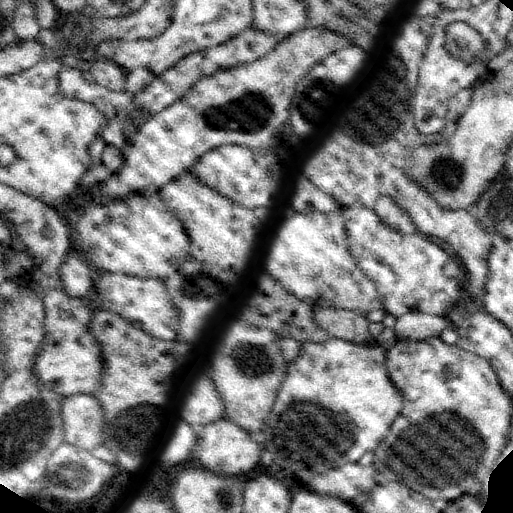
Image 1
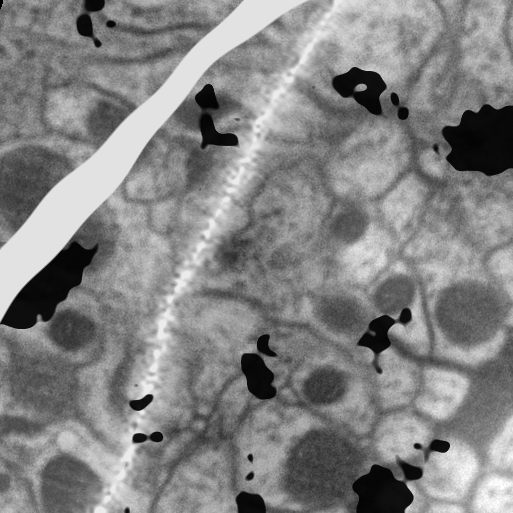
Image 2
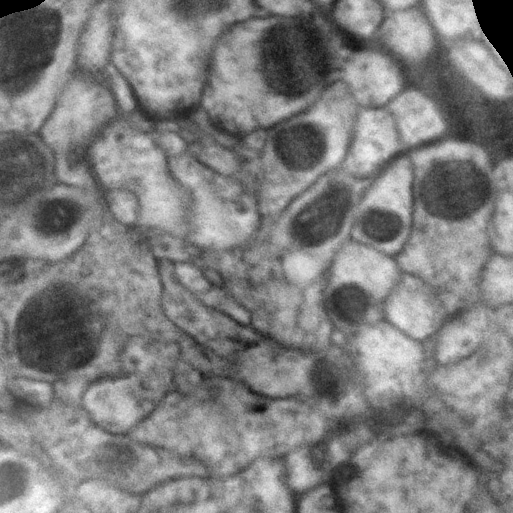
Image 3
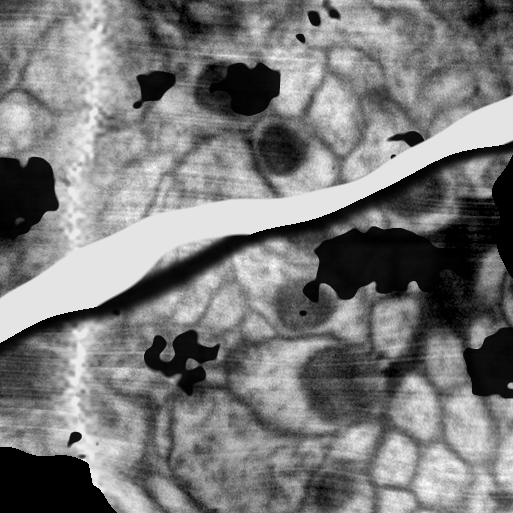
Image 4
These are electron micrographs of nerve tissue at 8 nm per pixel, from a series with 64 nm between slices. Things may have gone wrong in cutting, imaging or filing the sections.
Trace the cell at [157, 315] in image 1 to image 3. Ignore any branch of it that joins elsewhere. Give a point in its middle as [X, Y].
[415, 308]

